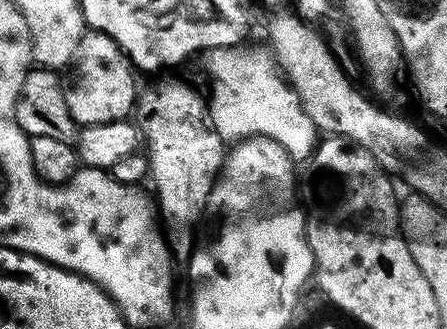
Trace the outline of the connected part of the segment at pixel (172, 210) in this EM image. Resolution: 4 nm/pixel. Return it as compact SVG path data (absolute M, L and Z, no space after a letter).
M169 81L157 93L157 110L153 118L143 125L143 137L149 140L147 156L150 161L150 178L154 179L153 190L166 226L172 227L175 235L181 235L193 224L204 211L208 201L210 204L216 182L227 156L227 145L221 142L221 133L216 129L210 106L185 81Z

